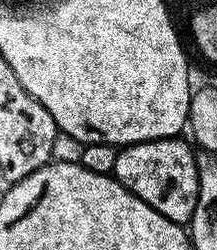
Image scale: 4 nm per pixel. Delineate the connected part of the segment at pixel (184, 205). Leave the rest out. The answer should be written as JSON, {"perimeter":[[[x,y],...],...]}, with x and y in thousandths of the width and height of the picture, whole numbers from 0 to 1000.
{"perimeter":[[[756,548],[728,564],[645,564],[544,592],[516,704],[567,752],[811,900],[853,908],[885,888],[917,780],[917,700],[899,596],[866,560]]]}

